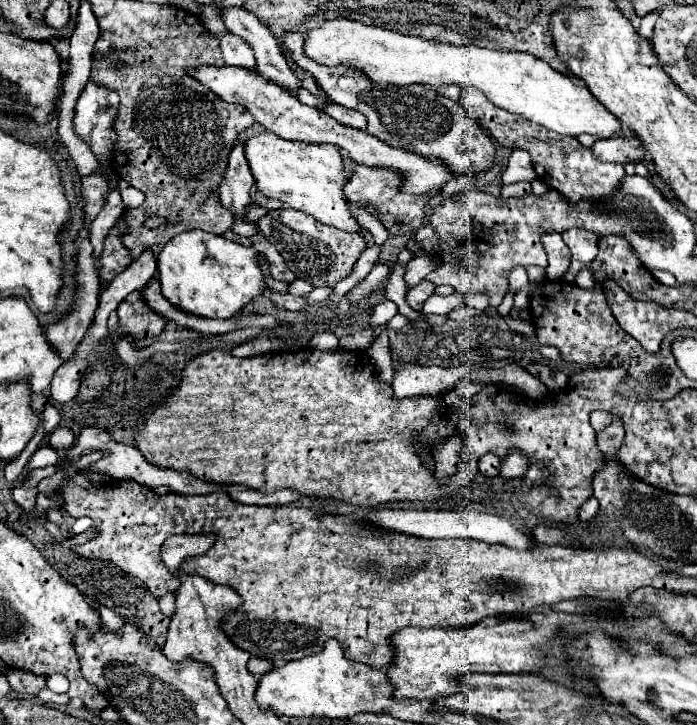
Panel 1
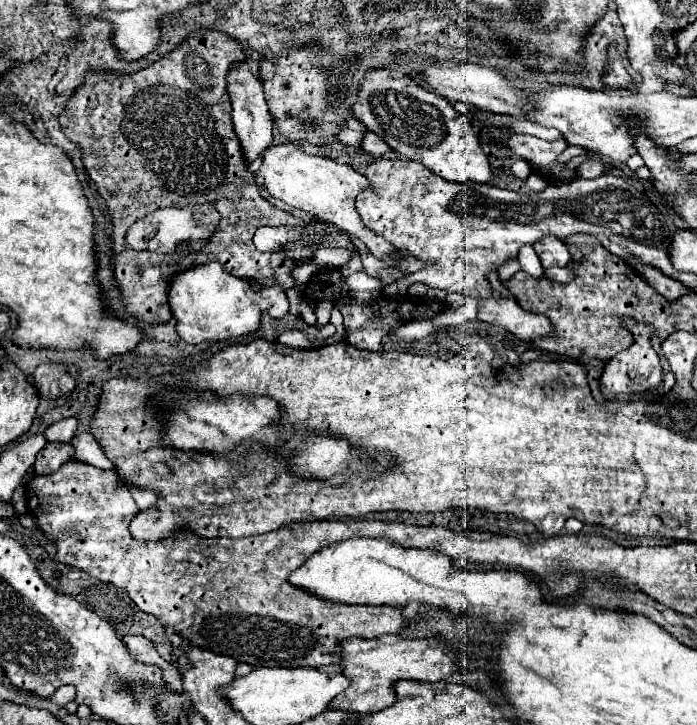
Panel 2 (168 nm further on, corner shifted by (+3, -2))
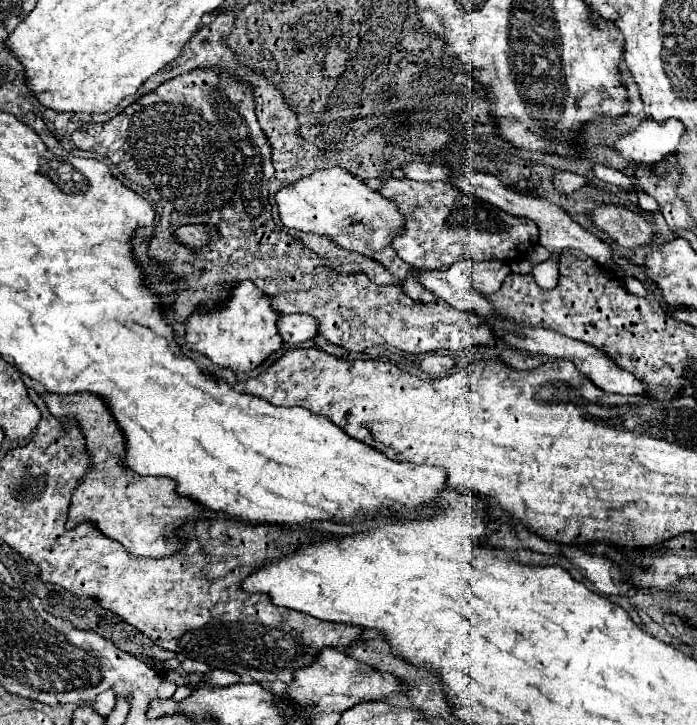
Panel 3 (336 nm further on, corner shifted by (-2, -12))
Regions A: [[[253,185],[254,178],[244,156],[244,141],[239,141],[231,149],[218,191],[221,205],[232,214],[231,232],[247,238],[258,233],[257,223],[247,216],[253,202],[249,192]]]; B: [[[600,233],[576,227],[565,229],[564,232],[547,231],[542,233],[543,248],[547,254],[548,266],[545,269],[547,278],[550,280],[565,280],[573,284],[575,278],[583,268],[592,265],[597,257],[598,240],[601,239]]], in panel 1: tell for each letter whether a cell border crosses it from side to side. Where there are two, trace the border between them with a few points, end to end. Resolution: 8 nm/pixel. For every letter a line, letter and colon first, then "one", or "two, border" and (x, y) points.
A: one
B: two, border (561, 233), (562, 240), (570, 253), (569, 265), (562, 278)

